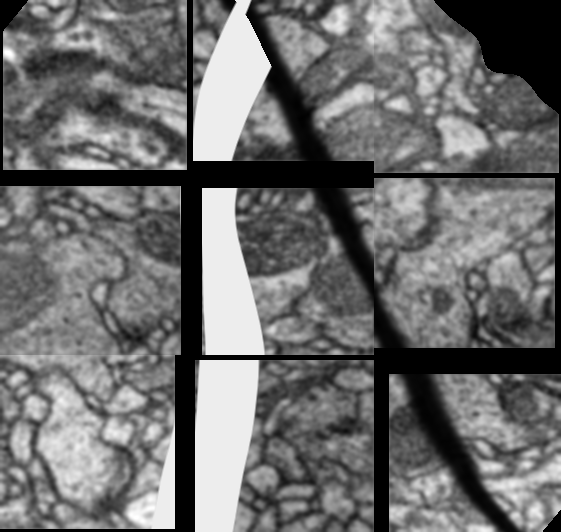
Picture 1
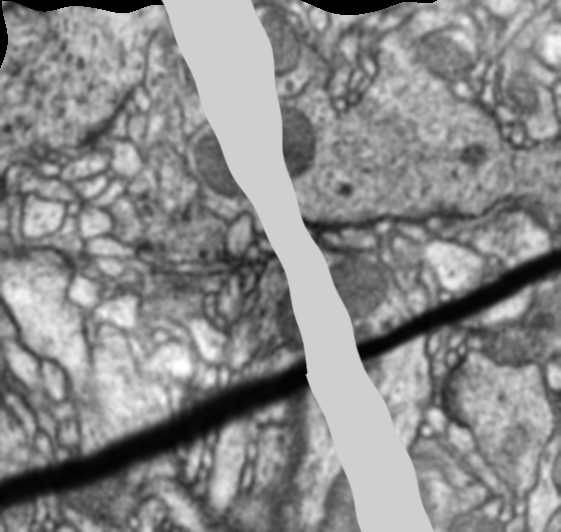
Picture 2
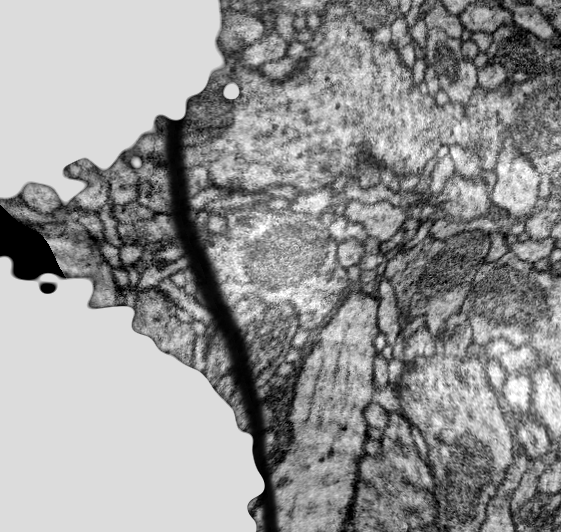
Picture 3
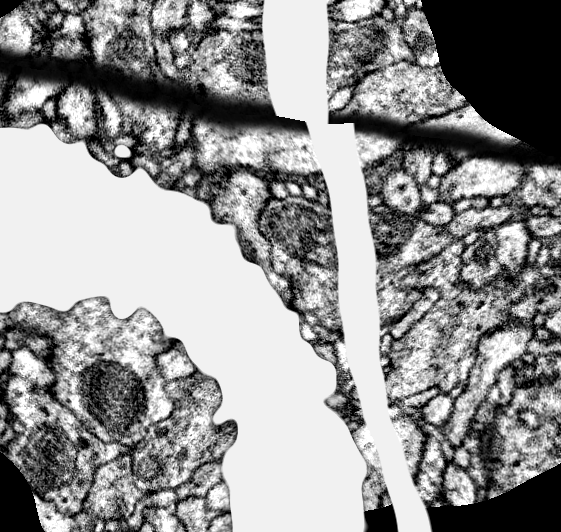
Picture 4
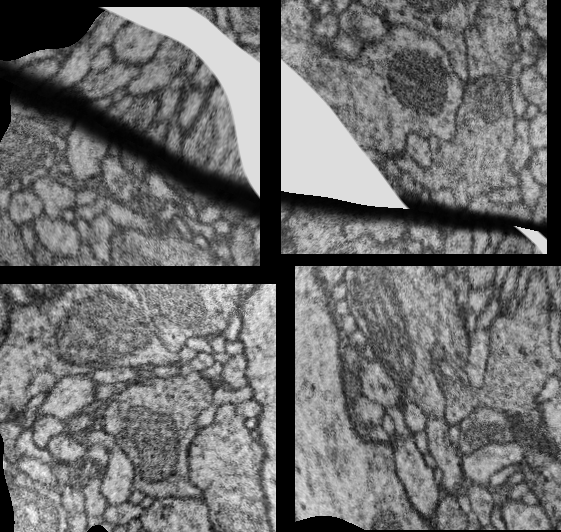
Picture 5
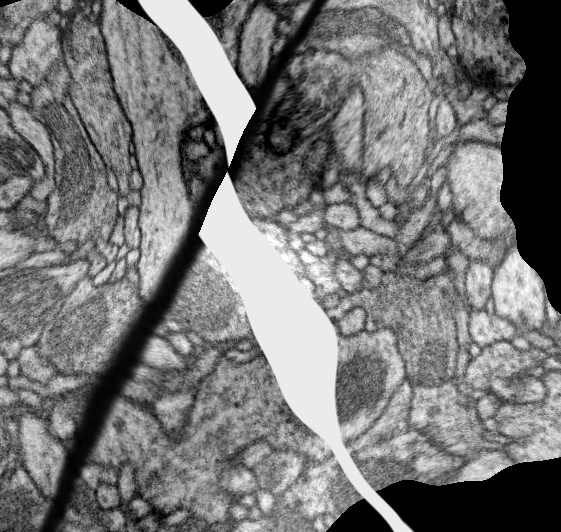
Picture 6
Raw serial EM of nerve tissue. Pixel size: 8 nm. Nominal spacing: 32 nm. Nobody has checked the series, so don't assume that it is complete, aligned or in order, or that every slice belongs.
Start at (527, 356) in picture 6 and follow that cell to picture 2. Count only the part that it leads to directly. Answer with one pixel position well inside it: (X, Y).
(95, 162)

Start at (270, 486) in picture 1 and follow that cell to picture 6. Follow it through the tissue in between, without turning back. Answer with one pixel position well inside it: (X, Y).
(477, 281)

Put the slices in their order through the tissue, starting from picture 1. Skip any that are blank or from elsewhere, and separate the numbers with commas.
1, 2, 3, 4, 5, 6

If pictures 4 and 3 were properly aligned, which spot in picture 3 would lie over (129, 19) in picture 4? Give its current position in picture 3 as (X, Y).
(552, 327)

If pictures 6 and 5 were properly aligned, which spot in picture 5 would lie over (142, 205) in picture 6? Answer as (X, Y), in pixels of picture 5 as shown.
(256, 385)

